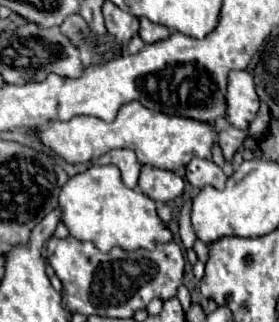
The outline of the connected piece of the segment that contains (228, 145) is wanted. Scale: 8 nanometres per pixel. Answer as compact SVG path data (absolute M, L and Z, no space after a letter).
M224 126L220 130L218 142L220 142L220 148L222 148L226 160L232 160L234 152L242 146L246 136L248 136L248 130L240 130L240 128L234 128L234 126Z

